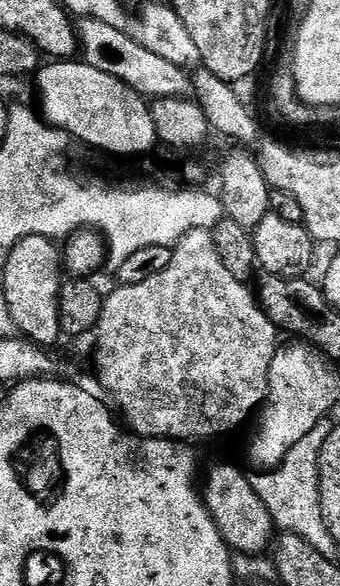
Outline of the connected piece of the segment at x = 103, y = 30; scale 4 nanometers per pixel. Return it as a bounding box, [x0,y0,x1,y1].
[78,17,193,99]

